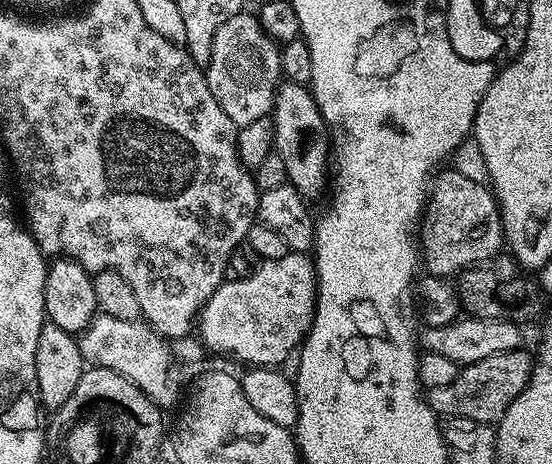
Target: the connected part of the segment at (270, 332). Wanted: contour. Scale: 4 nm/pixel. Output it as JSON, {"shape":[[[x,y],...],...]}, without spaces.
{"shape":[[[290,250],[285,258],[264,260],[246,276],[224,279],[218,290],[205,302],[197,317],[197,336],[208,353],[220,352],[240,360],[243,366],[279,366],[287,355],[303,343],[315,314],[315,266],[310,255]]]}

